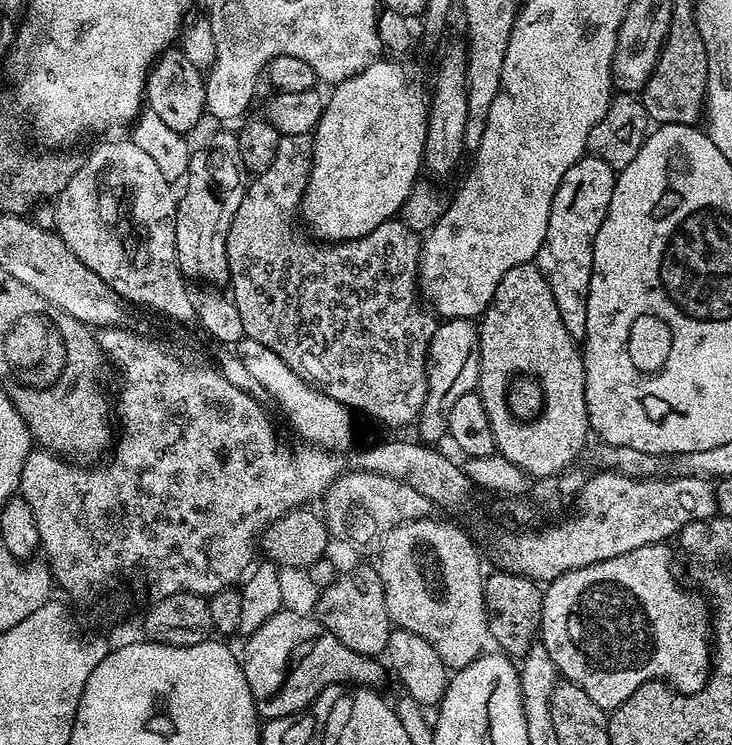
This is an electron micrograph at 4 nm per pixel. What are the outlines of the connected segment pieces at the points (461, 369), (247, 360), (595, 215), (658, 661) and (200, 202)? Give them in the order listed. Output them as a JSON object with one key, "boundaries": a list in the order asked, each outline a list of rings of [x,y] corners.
{"boundaries":[[[[445,319],[437,323],[434,338],[430,338],[428,361],[426,362],[426,402],[420,408],[420,414],[414,428],[420,431],[419,439],[428,446],[436,446],[448,434],[450,409],[458,403],[462,394],[476,391],[478,382],[478,358],[480,357],[480,329],[472,320]]],[[[244,337],[235,344],[234,352],[247,376],[270,394],[281,410],[288,415],[291,426],[301,435],[303,441],[335,452],[343,452],[342,450],[349,446],[354,428],[351,409],[318,391],[300,375],[294,374],[290,366],[278,358],[274,351],[263,346],[262,342]]],[[[586,154],[566,170],[566,178],[562,178],[550,206],[546,238],[535,258],[540,273],[550,286],[550,294],[554,294],[554,302],[558,302],[558,314],[562,314],[566,330],[570,330],[577,342],[583,341],[586,334],[586,302],[594,262],[594,238],[598,238],[606,210],[610,210],[610,194],[614,194],[617,175],[617,169],[591,154]]],[[[667,543],[642,546],[638,550],[630,550],[630,554],[618,554],[618,558],[606,558],[602,562],[594,562],[585,568],[570,570],[557,580],[551,581],[543,589],[544,601],[540,615],[539,643],[543,644],[546,654],[550,654],[557,673],[567,683],[577,684],[582,690],[586,690],[588,697],[599,708],[605,710],[617,708],[619,704],[626,702],[626,698],[630,698],[630,694],[634,694],[634,690],[638,690],[638,686],[651,680],[662,680],[682,694],[694,694],[702,690],[702,686],[708,681],[714,655],[714,648],[710,643],[710,608],[706,600],[706,605],[704,605],[702,597],[691,596],[686,589],[676,585],[676,576],[672,573],[672,552],[668,547]]],[[[220,132],[205,148],[188,157],[188,174],[179,197],[174,222],[174,246],[178,254],[180,273],[189,281],[206,280],[212,284],[229,283],[226,238],[238,206],[246,191],[246,173],[242,154],[238,154],[238,135]]]]}

